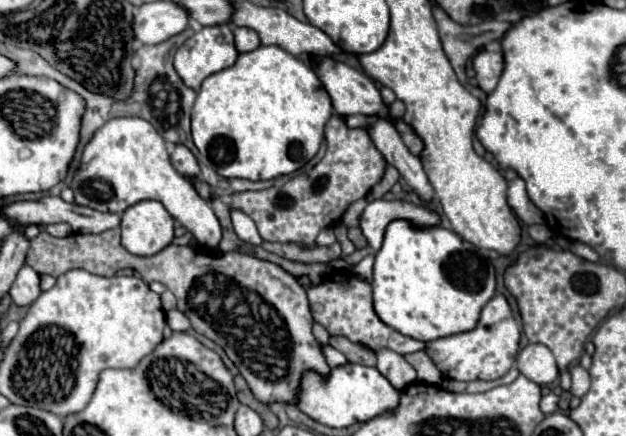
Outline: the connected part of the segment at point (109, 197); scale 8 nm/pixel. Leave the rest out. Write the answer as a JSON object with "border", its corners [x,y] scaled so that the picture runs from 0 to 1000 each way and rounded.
{"border":[[[195,268],[166,282],[137,328],[112,433],[118,438],[125,470],[176,489],[198,489],[208,470],[230,456],[256,461],[265,484],[281,507],[288,507],[323,567],[345,571],[355,553],[355,521],[335,466],[323,456],[310,438],[307,420],[275,383],[262,319],[230,273]]]}

